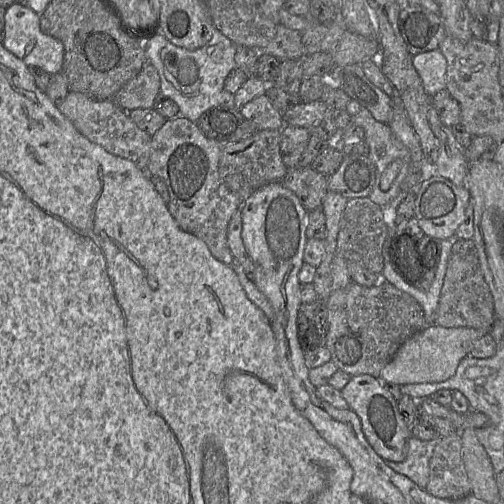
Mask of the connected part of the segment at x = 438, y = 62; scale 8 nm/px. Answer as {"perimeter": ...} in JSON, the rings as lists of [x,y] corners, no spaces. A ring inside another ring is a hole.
{"perimeter":[[[439,49],[413,56],[412,64],[429,97],[446,88],[447,61]]]}

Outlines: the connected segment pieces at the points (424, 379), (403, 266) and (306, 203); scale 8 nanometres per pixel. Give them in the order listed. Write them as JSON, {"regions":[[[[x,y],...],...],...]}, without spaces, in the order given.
{"regions":[[[[434,323],[406,340],[392,360],[383,368],[380,380],[383,384],[402,386],[414,383],[437,383],[451,378],[460,361],[469,354],[474,343],[487,331],[469,327],[446,328]]],[[[395,232],[389,247],[389,260],[406,283],[428,290],[435,278],[441,252],[442,239]]],[[[309,167],[288,169],[282,184],[293,191],[307,211],[321,207],[328,192],[328,177]]]]}

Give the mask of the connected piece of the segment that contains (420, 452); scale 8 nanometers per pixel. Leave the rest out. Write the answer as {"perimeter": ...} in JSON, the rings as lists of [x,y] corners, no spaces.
{"perimeter":[[[411,436],[407,441],[407,456],[403,462],[385,461],[395,472],[411,479],[420,488],[425,489],[429,482],[429,462],[440,436],[433,440],[422,441]]]}

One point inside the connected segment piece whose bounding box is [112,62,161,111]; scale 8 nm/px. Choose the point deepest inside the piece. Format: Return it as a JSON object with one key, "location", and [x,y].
{"location":[140,92]}

